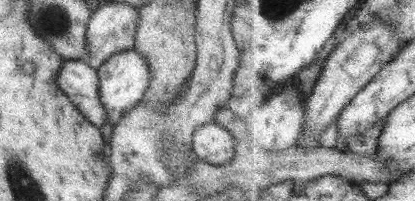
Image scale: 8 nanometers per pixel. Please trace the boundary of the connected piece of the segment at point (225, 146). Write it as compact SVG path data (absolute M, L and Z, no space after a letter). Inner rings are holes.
M216 121L198 126L192 136L196 157L212 165L228 163L238 147L232 133Z

